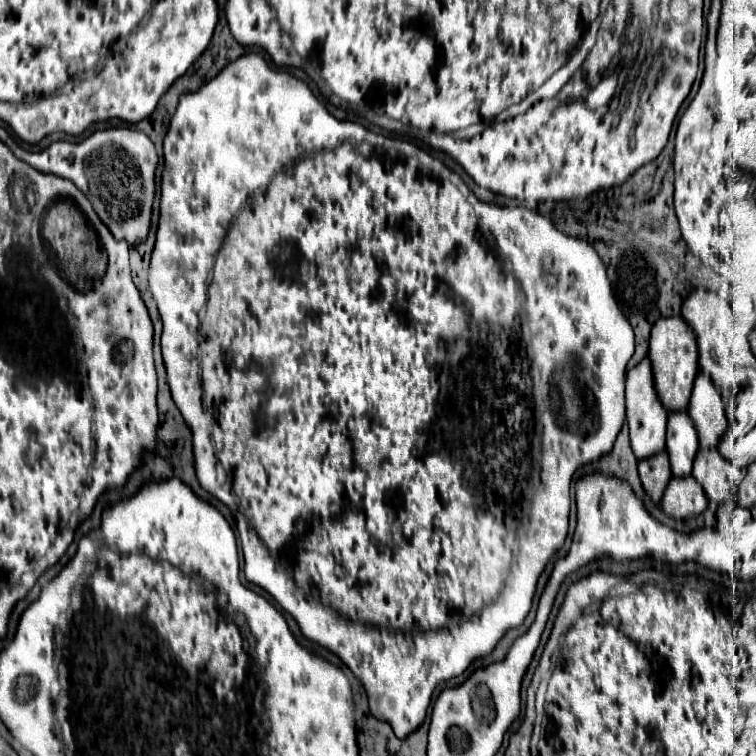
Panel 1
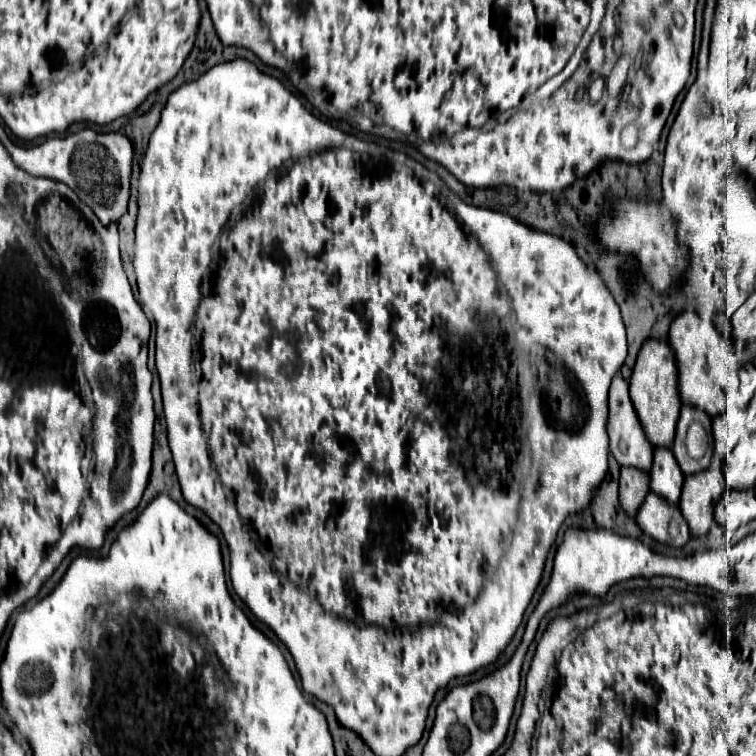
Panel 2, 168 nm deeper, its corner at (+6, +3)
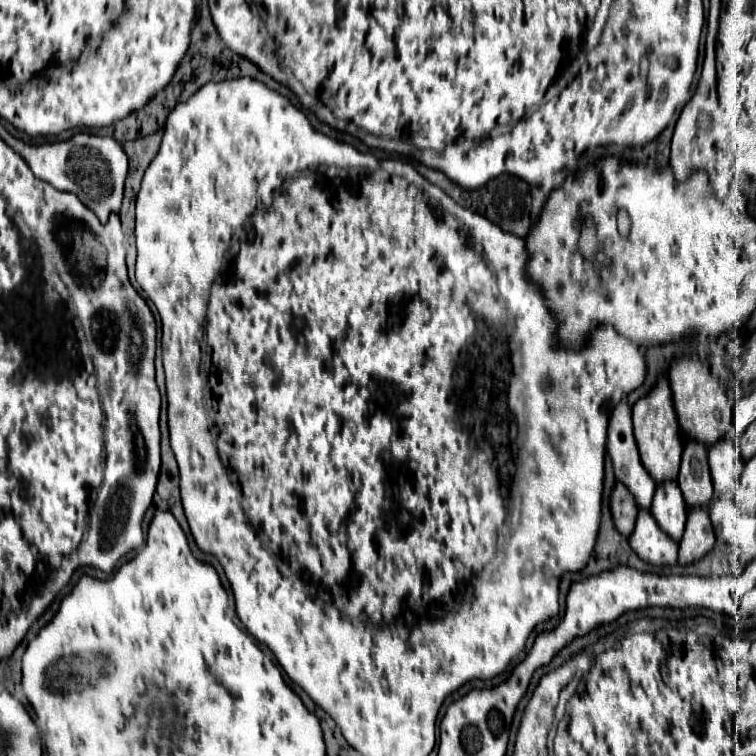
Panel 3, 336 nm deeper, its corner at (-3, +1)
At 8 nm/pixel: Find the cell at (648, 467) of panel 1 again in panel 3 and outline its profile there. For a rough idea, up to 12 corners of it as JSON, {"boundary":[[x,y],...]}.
{"boundary":[[622,484],[610,494],[612,522],[626,538],[632,534],[638,506]]}

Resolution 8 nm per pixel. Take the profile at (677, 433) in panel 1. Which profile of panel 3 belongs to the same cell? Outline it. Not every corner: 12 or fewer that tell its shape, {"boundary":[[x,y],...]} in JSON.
{"boundary":[[676,482],[656,488],[650,512],[680,542],[686,504]]}

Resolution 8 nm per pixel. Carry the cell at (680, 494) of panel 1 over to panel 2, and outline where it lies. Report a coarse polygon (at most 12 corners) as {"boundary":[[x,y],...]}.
{"boundary":[[649,492],[637,524],[655,540],[683,546],[689,524],[679,504]]}

